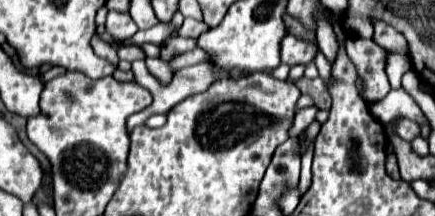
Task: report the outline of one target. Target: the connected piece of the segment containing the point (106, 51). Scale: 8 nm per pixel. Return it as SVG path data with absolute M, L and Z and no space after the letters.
M98 32L94 34L94 39L92 39L92 47L94 47L94 51L98 53L98 56L104 57L104 59L108 59L110 63L118 65L120 59L117 55L117 50L112 49L108 43L100 41Z

